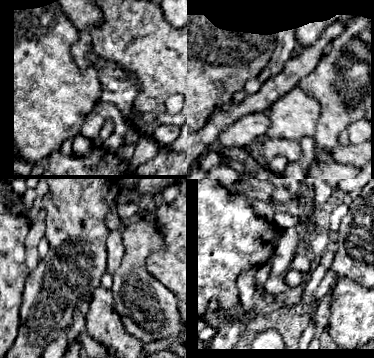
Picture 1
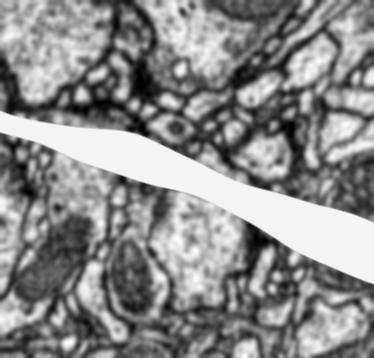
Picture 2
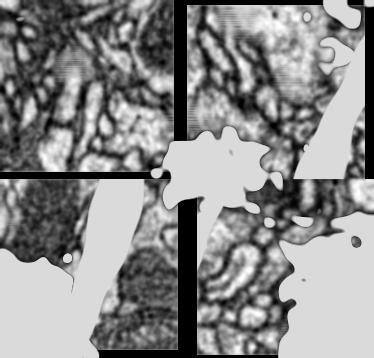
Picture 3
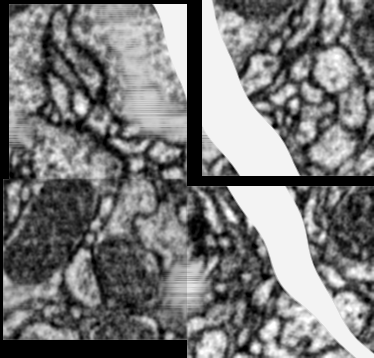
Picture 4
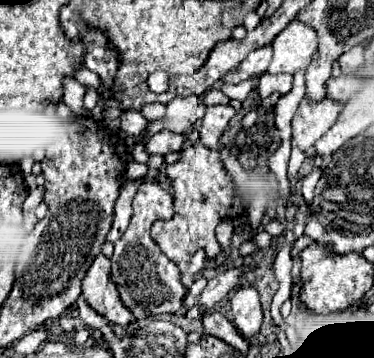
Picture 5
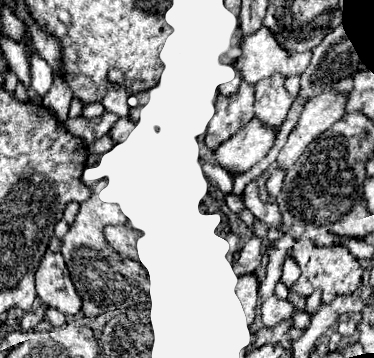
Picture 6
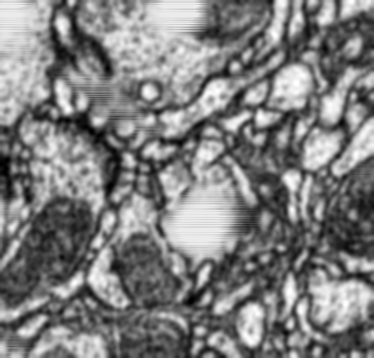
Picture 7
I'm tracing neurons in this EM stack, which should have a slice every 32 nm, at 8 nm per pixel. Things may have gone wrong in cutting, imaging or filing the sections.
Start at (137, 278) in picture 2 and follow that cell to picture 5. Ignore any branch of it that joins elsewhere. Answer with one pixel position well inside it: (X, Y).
(150, 283)

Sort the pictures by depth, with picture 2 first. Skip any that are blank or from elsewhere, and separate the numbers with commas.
2, 1, 5, 7, 4, 6, 3

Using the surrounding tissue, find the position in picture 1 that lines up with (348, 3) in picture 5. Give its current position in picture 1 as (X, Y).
(351, 70)

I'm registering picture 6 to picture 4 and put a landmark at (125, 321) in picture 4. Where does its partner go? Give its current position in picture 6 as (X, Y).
(142, 317)

